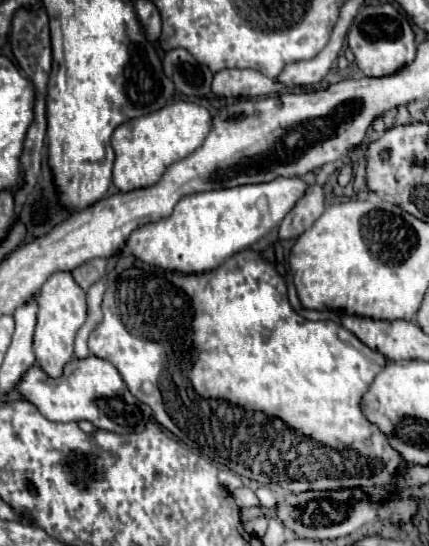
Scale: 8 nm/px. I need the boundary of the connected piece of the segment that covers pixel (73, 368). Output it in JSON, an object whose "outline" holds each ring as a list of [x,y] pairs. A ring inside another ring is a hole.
{"outline":[[[87,357],[73,361],[65,367],[63,377],[51,379],[35,365],[19,383],[19,393],[35,403],[39,411],[51,421],[89,421],[97,429],[113,431],[113,433],[139,433],[145,429],[147,423],[153,421],[151,407],[141,403],[137,397],[131,395],[125,381],[121,379],[119,371],[105,359]]]}

